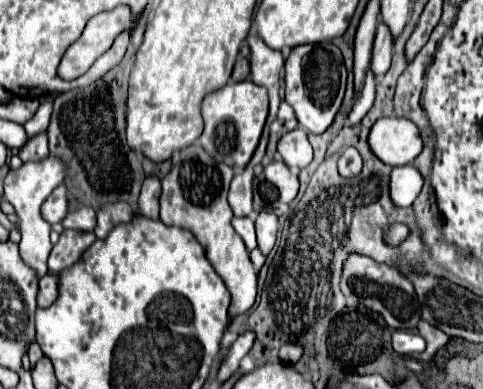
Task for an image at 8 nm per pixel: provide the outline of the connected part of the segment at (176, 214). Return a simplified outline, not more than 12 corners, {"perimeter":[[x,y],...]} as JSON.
{"perimeter":[[199,144],[161,180],[163,224],[193,232],[231,294],[253,306],[257,274],[231,226],[233,168]]}

